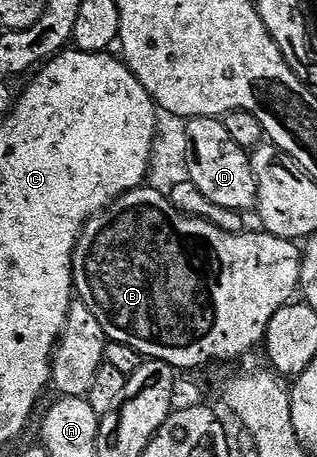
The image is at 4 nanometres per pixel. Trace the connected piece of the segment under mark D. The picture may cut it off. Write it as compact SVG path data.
M190 119L187 126L187 138L189 139L189 168L190 178L215 206L229 208L232 212L244 213L245 208L250 210L257 207L257 180L253 177L253 162L250 153L227 134L224 123L220 119Z

